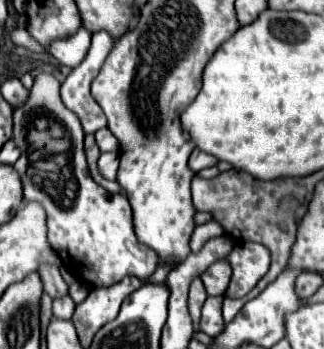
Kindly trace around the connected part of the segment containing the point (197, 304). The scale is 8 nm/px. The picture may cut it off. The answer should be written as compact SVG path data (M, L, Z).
M195 279L191 283L191 291L189 291L189 313L191 313L191 319L193 319L193 331L199 333L199 321L201 321L201 307L207 299L207 293L205 293L205 287L203 287L203 281L201 279Z

